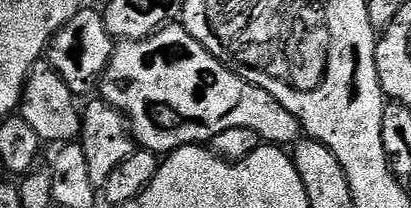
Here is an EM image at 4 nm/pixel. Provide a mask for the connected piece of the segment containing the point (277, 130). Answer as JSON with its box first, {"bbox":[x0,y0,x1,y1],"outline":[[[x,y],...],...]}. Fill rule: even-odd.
{"bbox":[99,23,302,155],"outline":[[[180,23],[167,25],[142,41],[120,41],[112,50],[112,58],[107,69],[104,70],[102,76],[99,78],[99,85],[99,96],[111,103],[118,112],[127,117],[128,124],[132,126],[132,135],[136,138],[137,146],[142,149],[149,149],[157,155],[167,155],[173,153],[175,149],[181,149],[187,145],[204,145],[205,143],[210,143],[215,137],[222,135],[222,131],[230,131],[234,127],[250,127],[250,131],[257,133],[261,142],[269,145],[279,145],[281,147],[295,146],[296,142],[301,140],[302,137],[300,121],[294,119],[294,115],[290,115],[290,111],[286,111],[286,107],[282,107],[282,103],[278,103],[274,99],[274,95],[262,91],[262,87],[248,84],[235,68],[229,67],[223,61],[217,59],[205,45],[198,43],[198,39],[194,39],[188,33],[188,30],[184,28],[183,24]]]}

